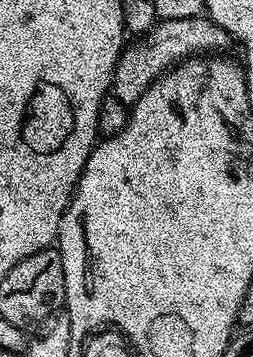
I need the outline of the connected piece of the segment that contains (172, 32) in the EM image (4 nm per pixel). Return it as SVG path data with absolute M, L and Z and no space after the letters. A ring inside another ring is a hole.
M200 16L197 18L165 18L156 21L155 27L153 27L148 34L136 37L124 45L121 56L117 60L115 75L111 81L113 96L117 100L124 102L124 104L130 108L135 105L137 100L141 100L143 93L145 93L160 76L167 73L168 70L173 69L173 67L178 66L179 63L196 56L219 56L227 52L230 46L233 46L231 33L217 25L212 18Z

